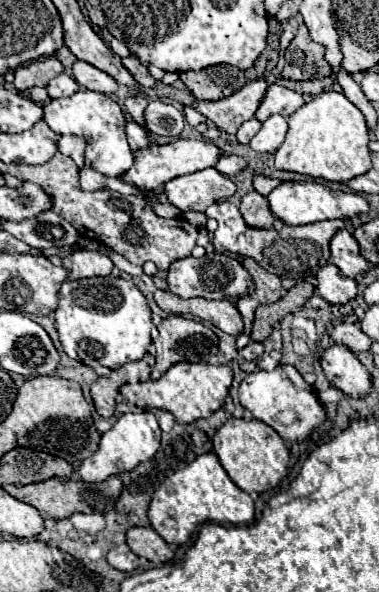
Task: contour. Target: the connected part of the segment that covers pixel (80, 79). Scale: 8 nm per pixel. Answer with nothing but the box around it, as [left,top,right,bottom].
[73,61,117,95]

